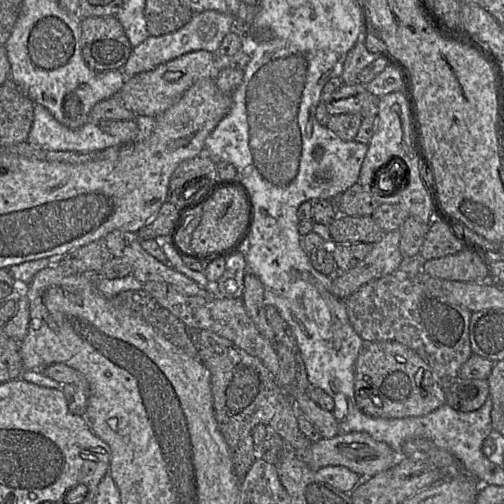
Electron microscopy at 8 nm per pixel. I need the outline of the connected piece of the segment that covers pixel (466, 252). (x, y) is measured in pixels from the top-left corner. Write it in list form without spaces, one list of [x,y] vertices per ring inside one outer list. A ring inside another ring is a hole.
[[[462,246],[463,250],[442,258],[427,260],[422,268],[422,272],[443,280],[459,282],[488,281],[490,277],[486,265],[471,248]]]

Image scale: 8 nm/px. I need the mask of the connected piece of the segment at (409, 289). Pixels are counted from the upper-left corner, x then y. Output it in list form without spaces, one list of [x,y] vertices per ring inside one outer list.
[[[394,274],[386,275],[364,284],[344,301],[349,321],[364,341],[396,341],[411,348],[429,365],[444,390],[458,379],[460,368],[473,354],[469,337],[472,312],[436,293],[419,282],[416,277],[399,279]]]

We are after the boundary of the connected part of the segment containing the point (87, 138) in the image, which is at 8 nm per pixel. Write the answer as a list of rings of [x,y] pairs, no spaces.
[[[34,104],[34,119],[27,142],[51,151],[90,153],[120,146],[119,140],[89,121],[82,127],[70,129],[59,123],[42,105]]]

